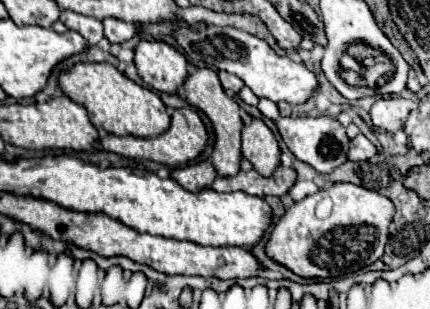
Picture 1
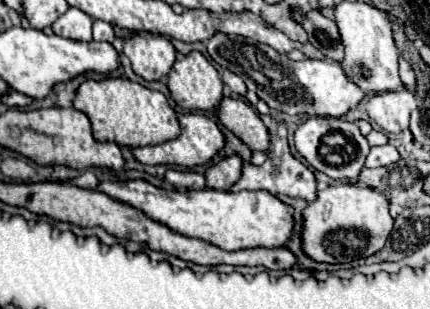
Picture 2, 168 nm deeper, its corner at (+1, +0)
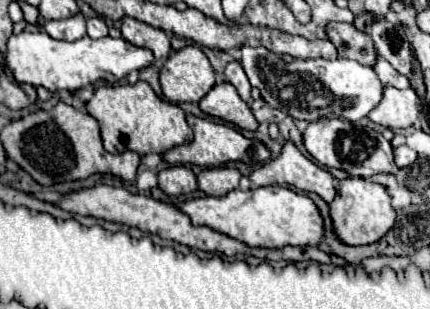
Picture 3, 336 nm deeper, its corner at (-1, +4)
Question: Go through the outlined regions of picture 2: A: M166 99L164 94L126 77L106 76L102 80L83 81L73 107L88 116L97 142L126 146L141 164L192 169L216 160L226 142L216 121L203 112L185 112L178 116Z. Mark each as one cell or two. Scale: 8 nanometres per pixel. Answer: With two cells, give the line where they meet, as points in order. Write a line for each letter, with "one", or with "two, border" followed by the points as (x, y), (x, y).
A: two, border (178, 116), (180, 132), (176, 137), (161, 143), (142, 145), (131, 149)

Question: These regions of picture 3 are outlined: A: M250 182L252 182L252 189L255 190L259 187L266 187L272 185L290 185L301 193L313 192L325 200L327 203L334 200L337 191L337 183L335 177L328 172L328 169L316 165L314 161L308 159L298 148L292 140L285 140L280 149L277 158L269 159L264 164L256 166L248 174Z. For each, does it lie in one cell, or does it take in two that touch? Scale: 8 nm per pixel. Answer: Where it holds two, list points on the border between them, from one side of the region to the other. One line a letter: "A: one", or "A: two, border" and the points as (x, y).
A: one

